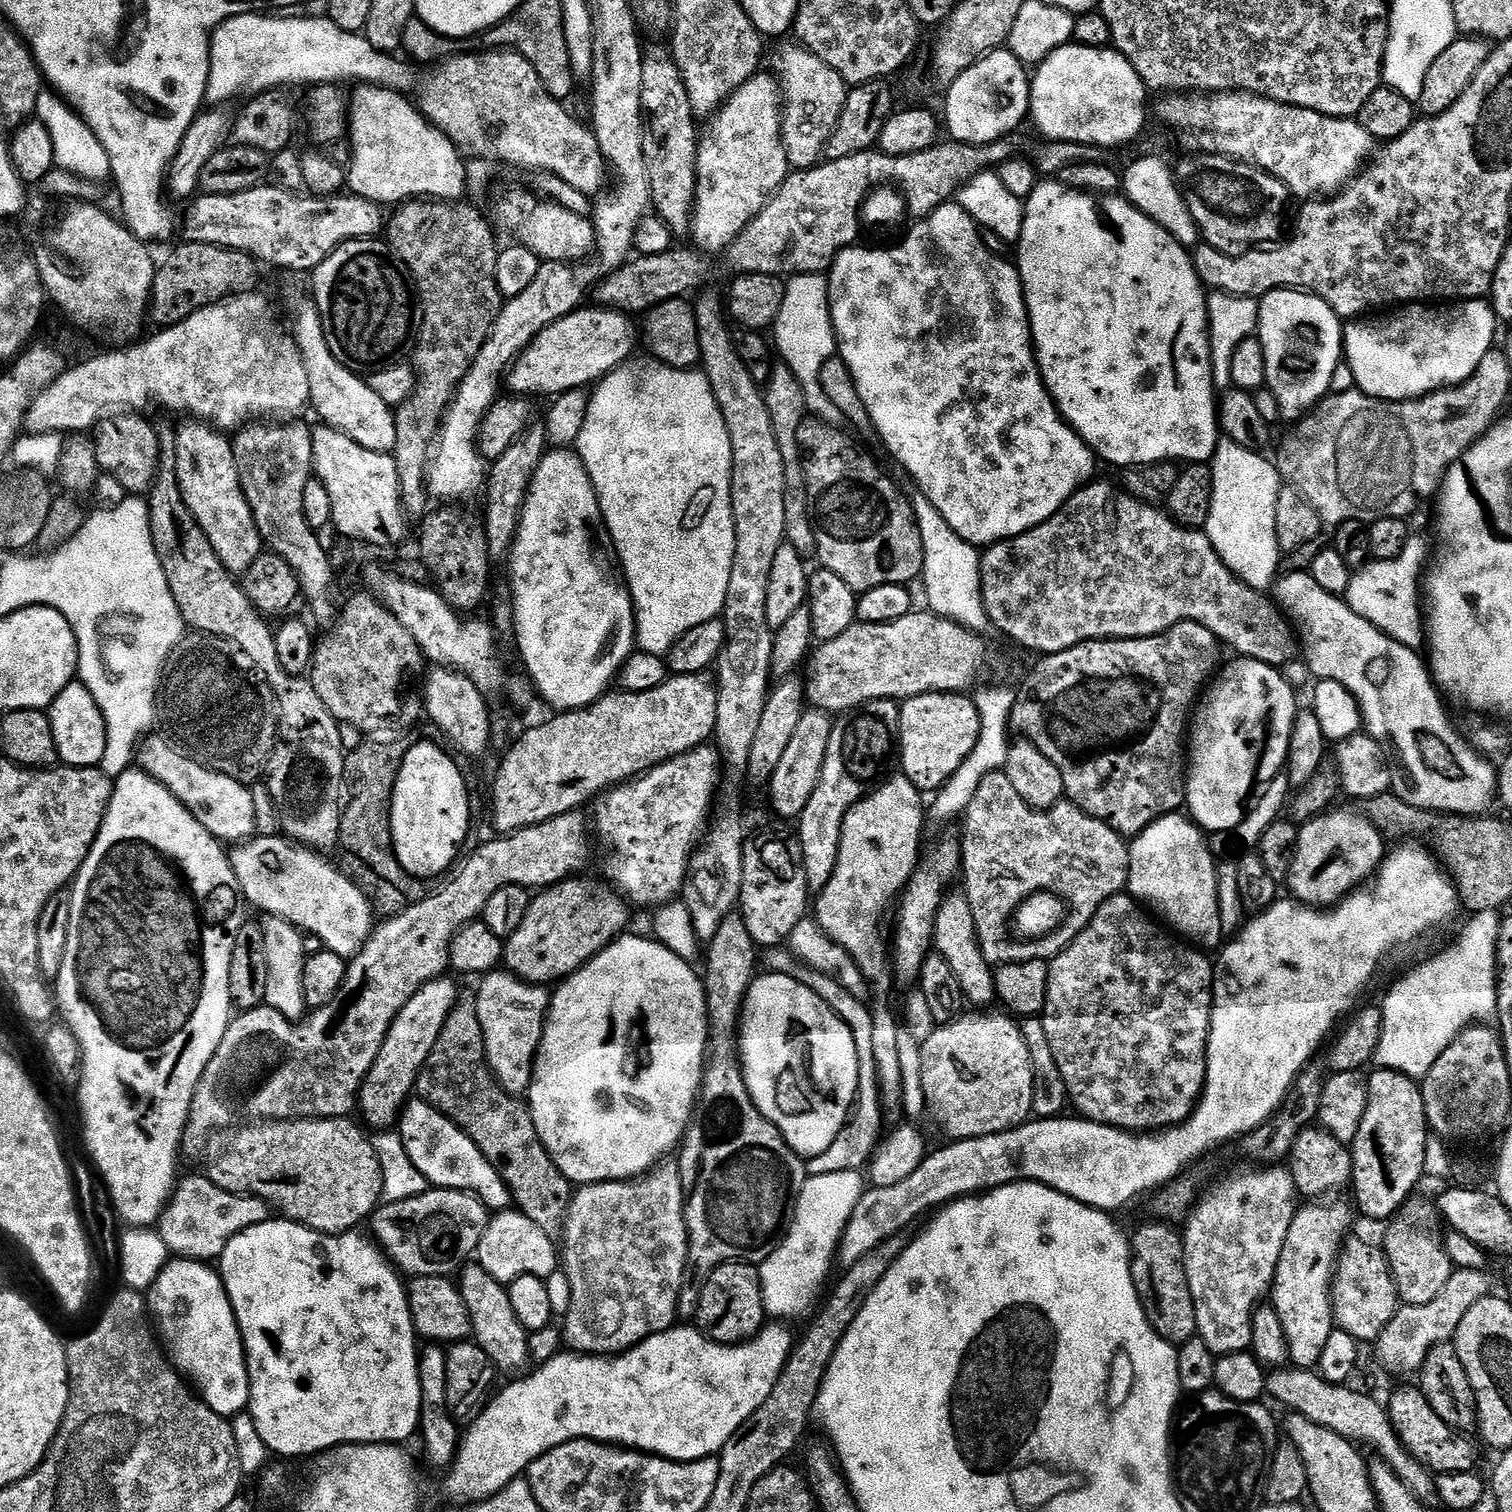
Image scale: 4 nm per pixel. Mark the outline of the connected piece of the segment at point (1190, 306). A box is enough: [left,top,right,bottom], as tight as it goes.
[1014,182,1222,468]

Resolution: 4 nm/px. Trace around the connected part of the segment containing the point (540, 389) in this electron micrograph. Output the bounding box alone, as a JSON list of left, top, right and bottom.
[506,306,638,396]

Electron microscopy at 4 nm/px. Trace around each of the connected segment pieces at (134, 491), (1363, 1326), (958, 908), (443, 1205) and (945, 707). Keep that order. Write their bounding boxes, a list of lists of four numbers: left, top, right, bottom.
[[94,414,162,498],[1333,1237,1400,1342],[934,894,997,1006],[370,1186,489,1278],[898,692,979,794]]

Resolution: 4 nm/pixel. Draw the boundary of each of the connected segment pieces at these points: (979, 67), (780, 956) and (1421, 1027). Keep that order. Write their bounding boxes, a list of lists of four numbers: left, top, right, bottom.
[[942,50,1030,141],[765,948,884,1176],[1374,908,1502,1078]]

